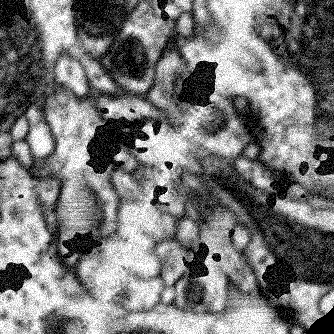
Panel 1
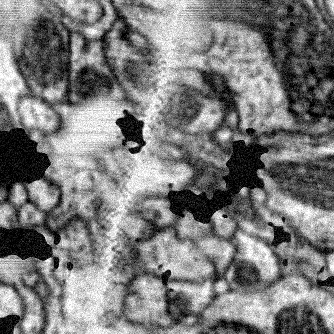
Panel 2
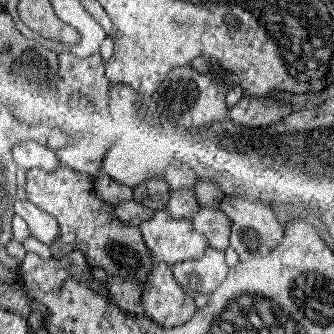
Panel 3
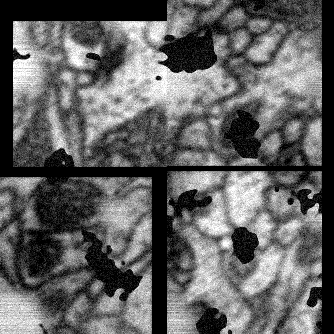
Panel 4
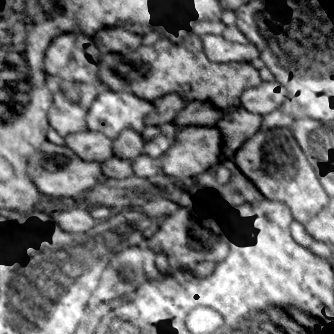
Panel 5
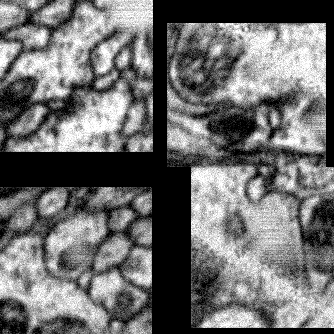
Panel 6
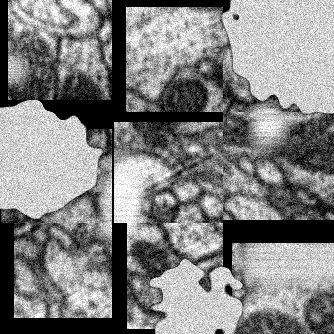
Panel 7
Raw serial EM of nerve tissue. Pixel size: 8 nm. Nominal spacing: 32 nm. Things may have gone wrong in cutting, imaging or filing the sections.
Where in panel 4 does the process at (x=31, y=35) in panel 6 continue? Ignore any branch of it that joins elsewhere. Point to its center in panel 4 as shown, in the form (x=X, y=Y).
(x=270, y=146)

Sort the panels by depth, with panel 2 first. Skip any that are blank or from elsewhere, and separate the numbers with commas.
2, 4, 1, 3, 7, 5, 6

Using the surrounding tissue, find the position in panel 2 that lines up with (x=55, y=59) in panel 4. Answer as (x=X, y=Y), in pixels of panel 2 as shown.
(x=208, y=142)

